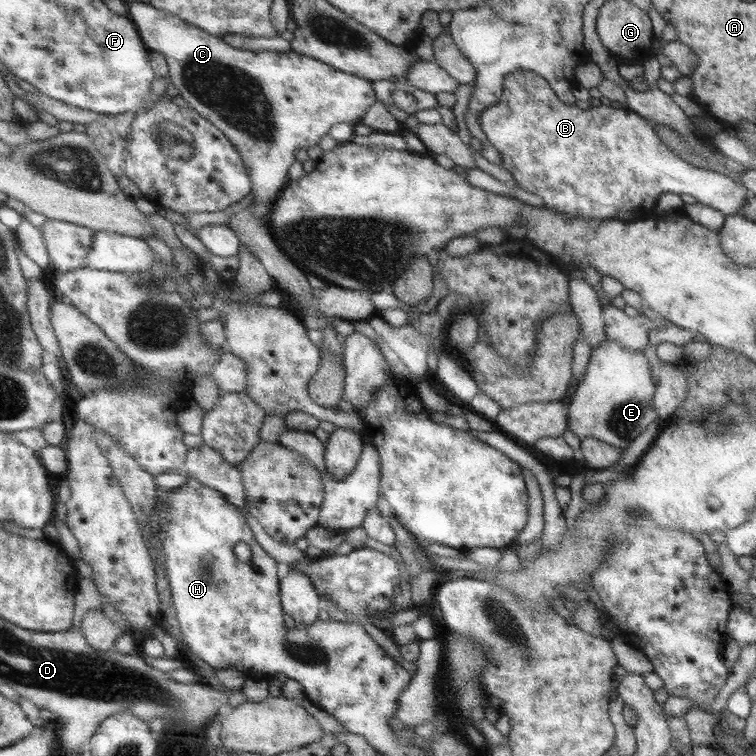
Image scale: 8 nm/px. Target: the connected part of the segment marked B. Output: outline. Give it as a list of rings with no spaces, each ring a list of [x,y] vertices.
[[[523,68],[506,75],[501,99],[488,108],[488,110],[484,110],[484,112],[480,114],[479,125],[485,132],[490,144],[495,146],[496,150],[500,153],[503,162],[501,167],[506,168],[506,170],[512,174],[515,182],[524,190],[533,192],[536,196],[540,196],[548,209],[553,209],[560,213],[568,213],[569,215],[576,214],[576,216],[584,218],[598,218],[598,220],[618,219],[621,221],[634,221],[645,218],[647,214],[653,212],[658,197],[662,193],[671,192],[679,195],[689,194],[690,196],[694,196],[694,198],[698,200],[698,203],[711,206],[723,212],[725,215],[741,214],[741,206],[747,203],[749,197],[752,196],[752,193],[742,183],[732,180],[729,176],[721,172],[699,168],[684,161],[681,156],[677,155],[673,150],[670,150],[663,140],[660,140],[660,137],[654,132],[652,121],[644,119],[644,117],[638,115],[638,113],[626,107],[621,109],[613,108],[613,105],[591,106],[589,110],[580,110],[575,104],[564,104],[563,101],[556,96],[556,93],[543,76],[537,75],[535,72],[529,70],[524,70]]]

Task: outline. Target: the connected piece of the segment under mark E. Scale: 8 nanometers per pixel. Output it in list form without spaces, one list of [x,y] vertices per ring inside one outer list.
[[[608,338],[591,350],[591,354],[584,378],[572,389],[569,430],[580,438],[593,436],[626,450],[654,420],[660,420],[653,401],[657,386],[652,378],[653,366],[650,366],[643,351],[630,352],[620,342]]]

